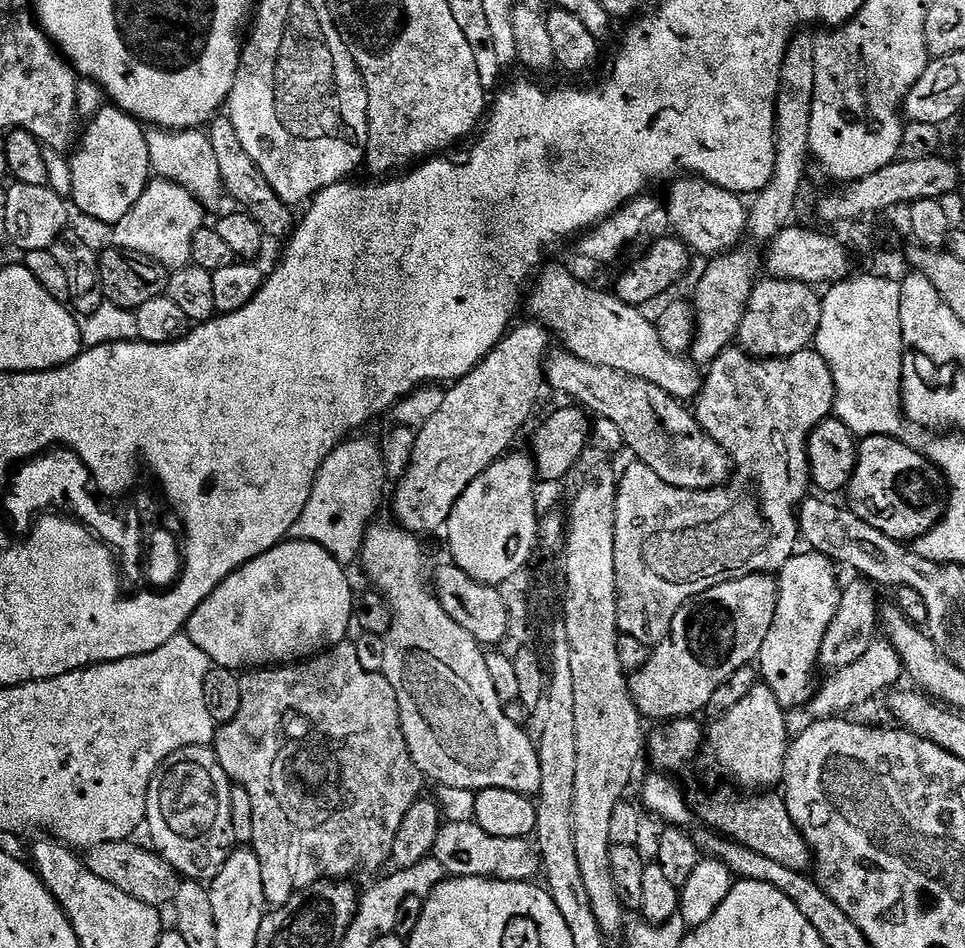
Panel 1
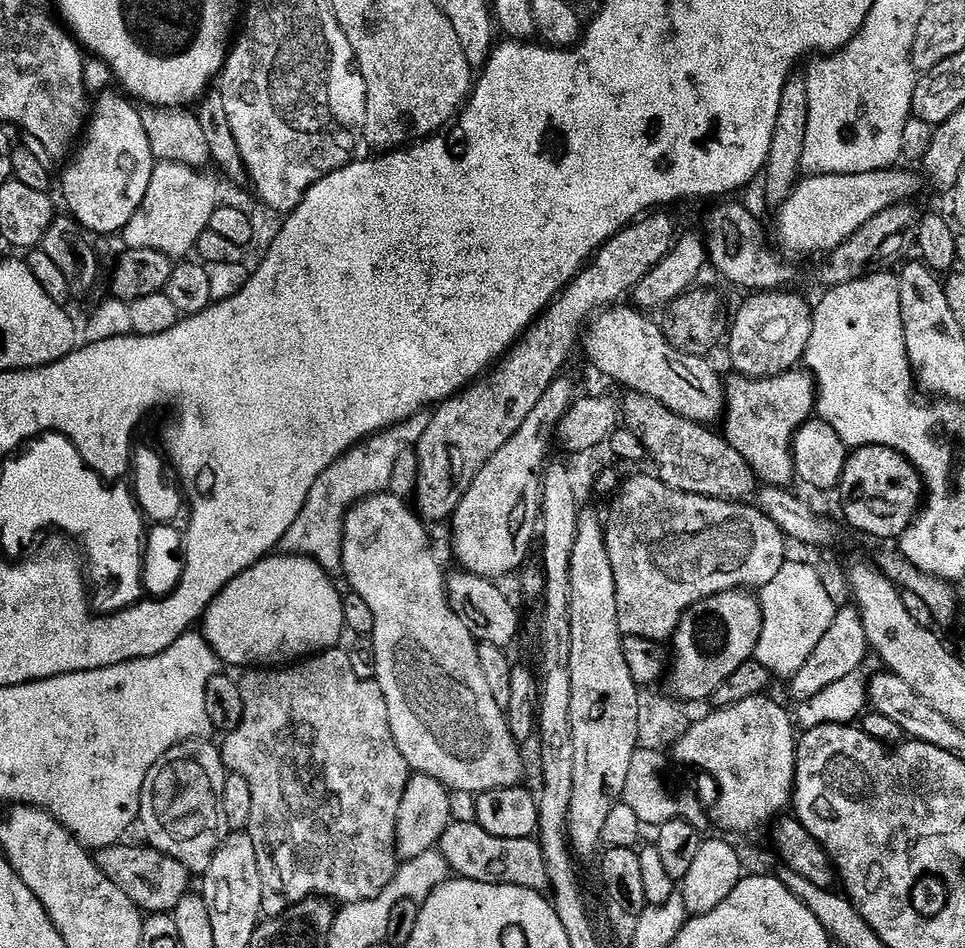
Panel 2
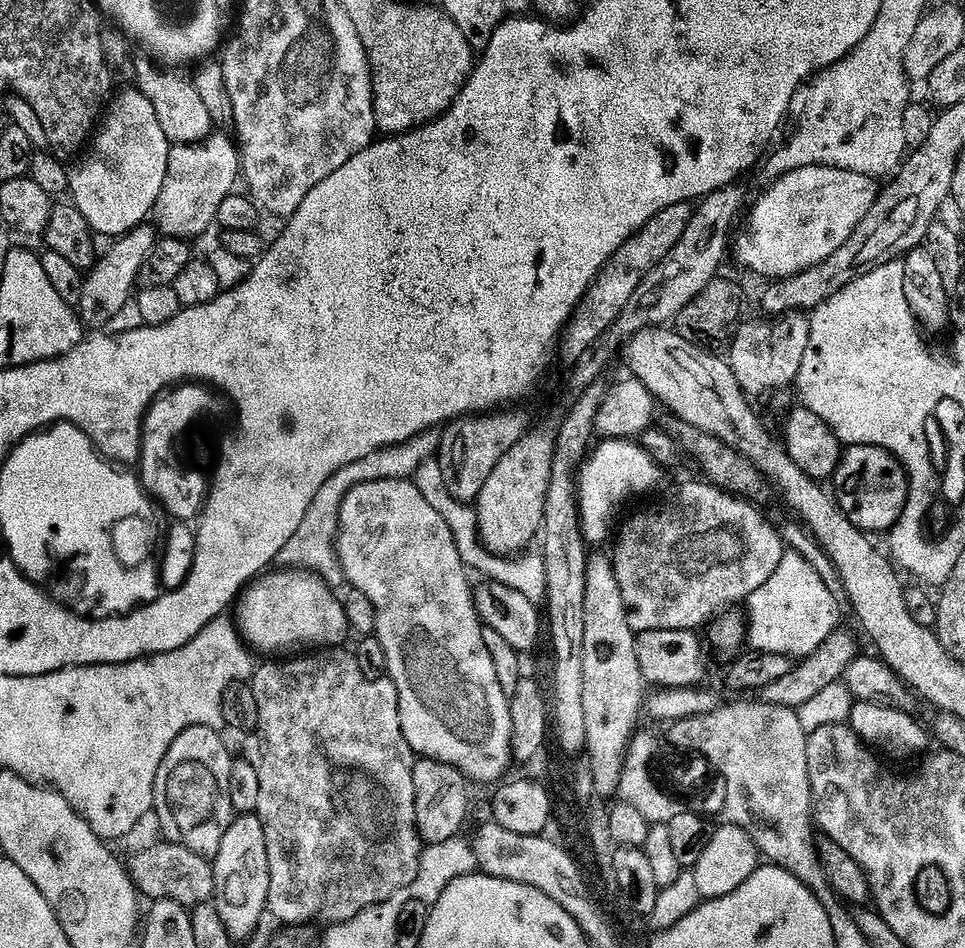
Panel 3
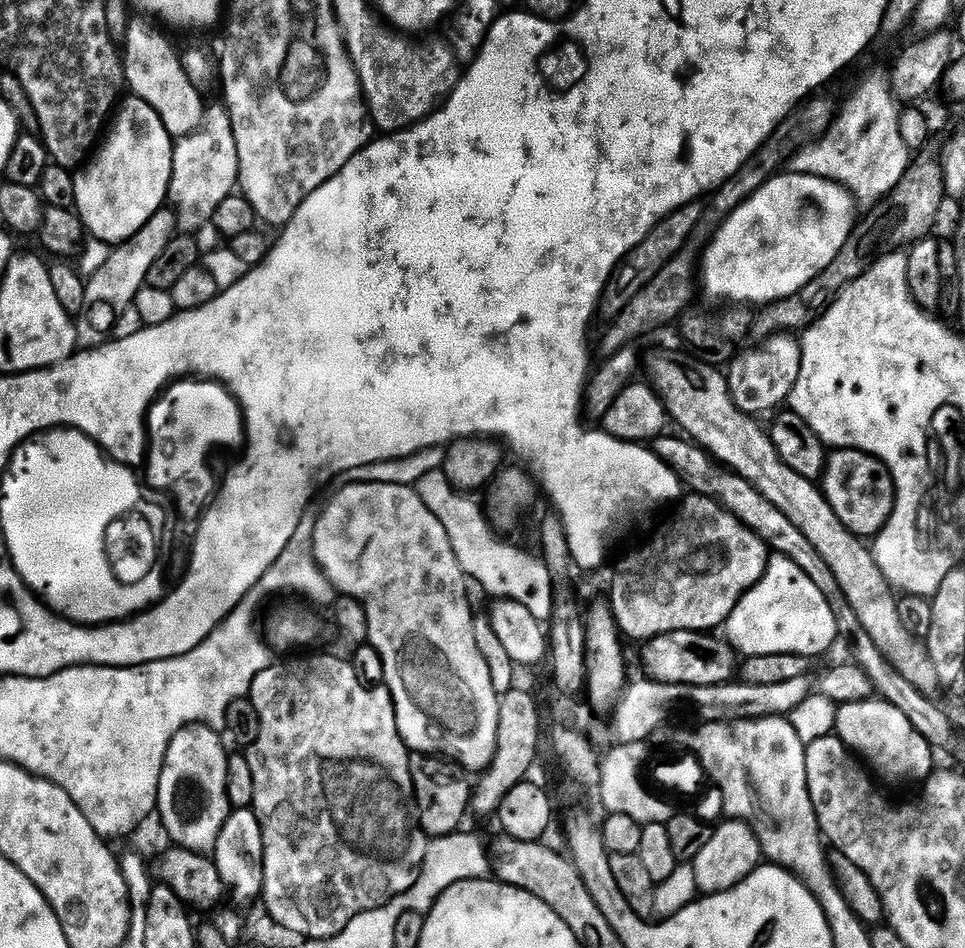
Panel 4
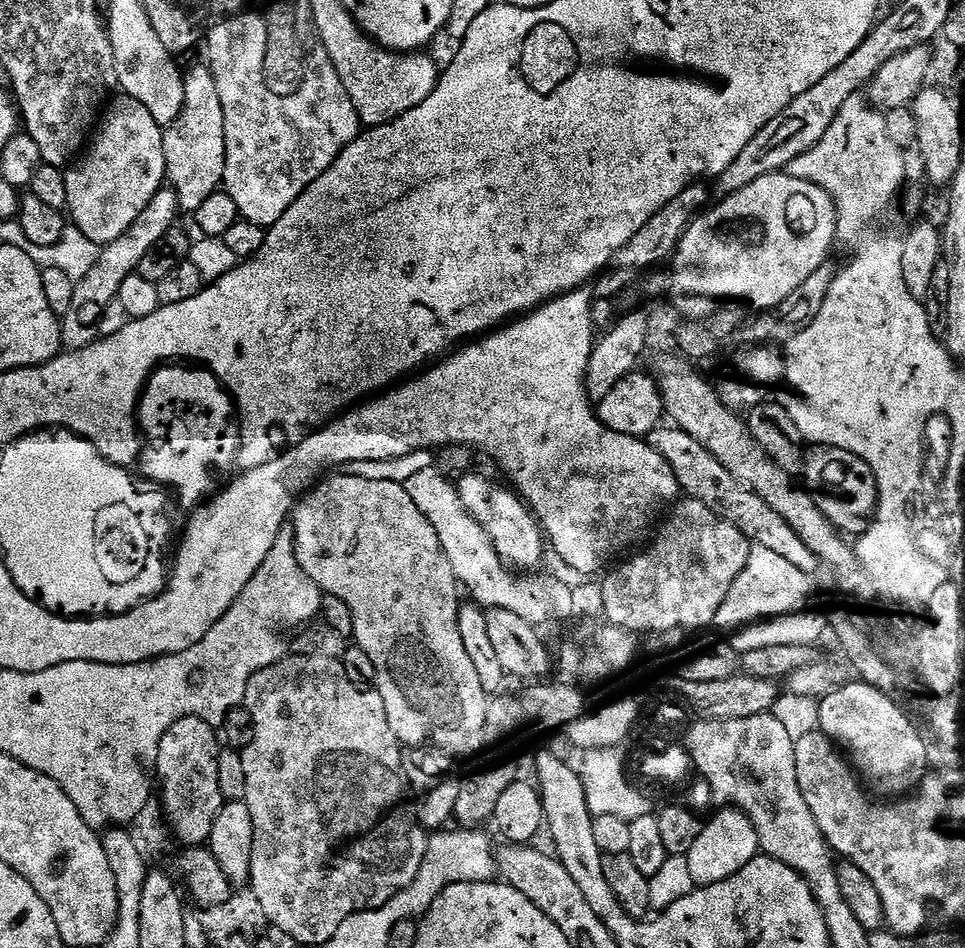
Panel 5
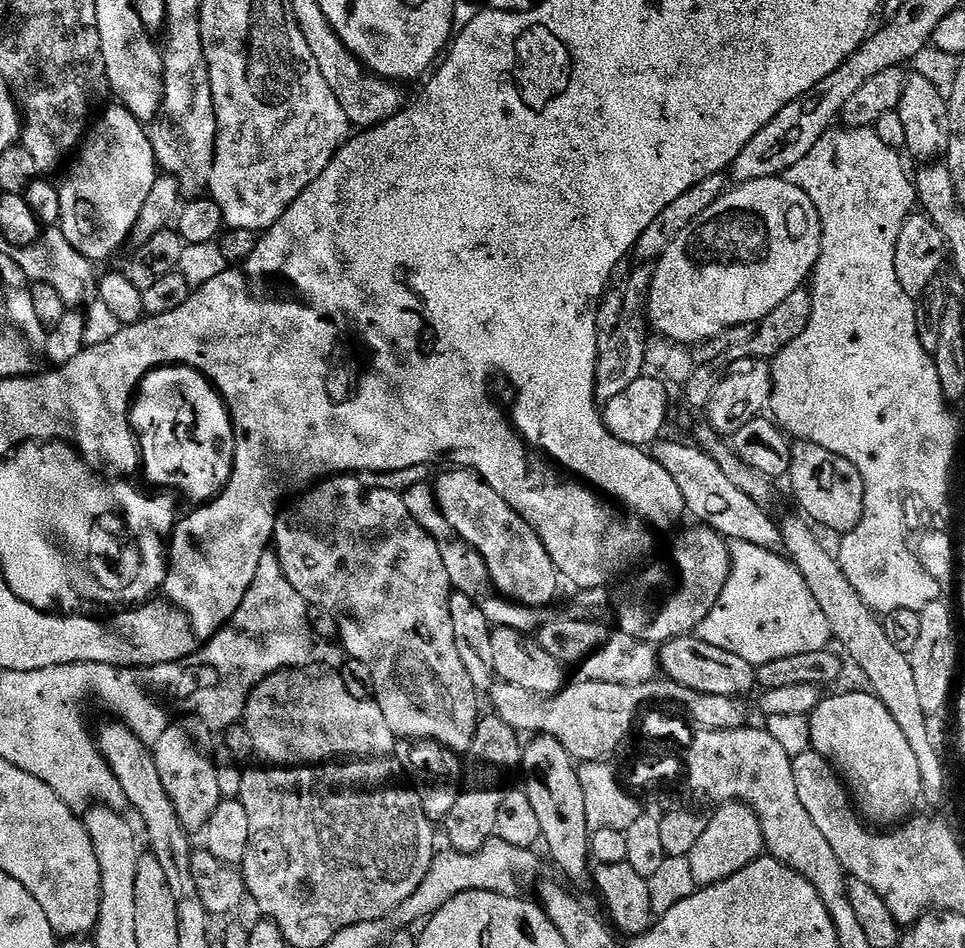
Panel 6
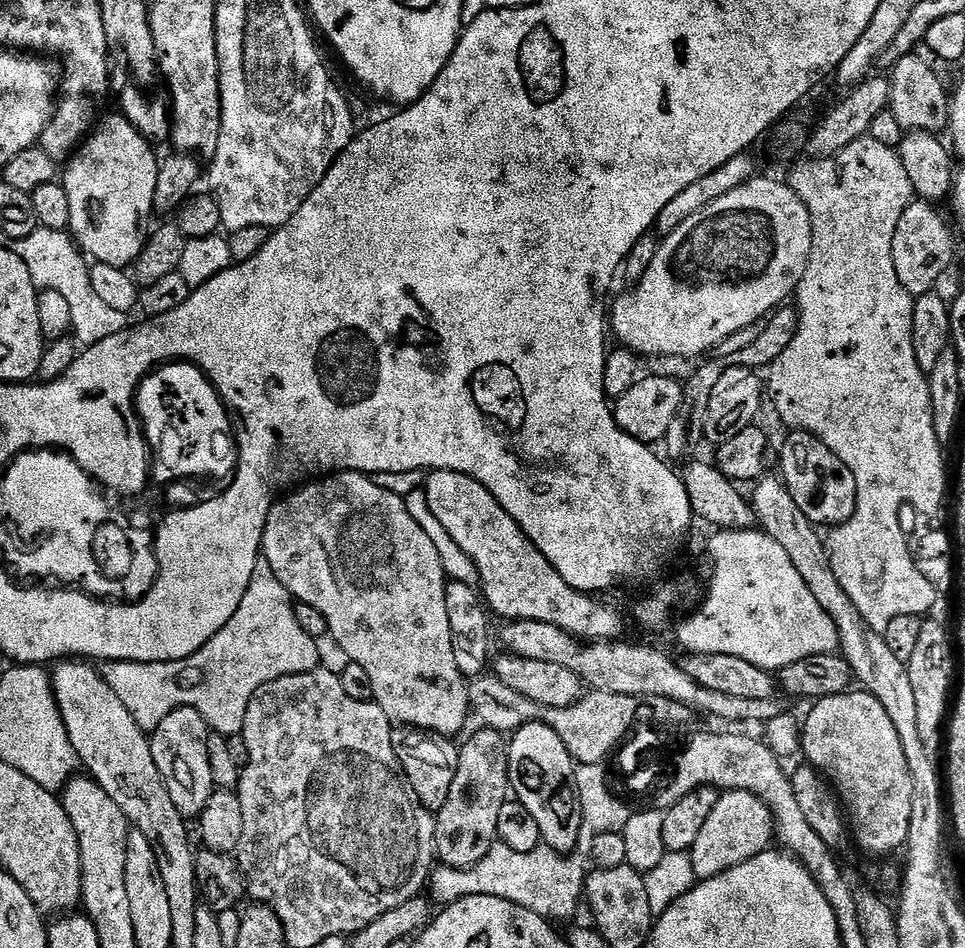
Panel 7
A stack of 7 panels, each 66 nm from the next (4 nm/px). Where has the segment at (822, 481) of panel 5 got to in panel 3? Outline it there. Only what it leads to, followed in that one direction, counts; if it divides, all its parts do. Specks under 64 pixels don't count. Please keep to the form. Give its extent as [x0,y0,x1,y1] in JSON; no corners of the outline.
[830,444,908,534]

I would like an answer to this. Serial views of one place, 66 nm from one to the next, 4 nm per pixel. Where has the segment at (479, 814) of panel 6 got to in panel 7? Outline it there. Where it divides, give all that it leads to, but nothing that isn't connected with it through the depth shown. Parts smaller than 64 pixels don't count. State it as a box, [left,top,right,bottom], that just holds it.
[436,727,510,868]

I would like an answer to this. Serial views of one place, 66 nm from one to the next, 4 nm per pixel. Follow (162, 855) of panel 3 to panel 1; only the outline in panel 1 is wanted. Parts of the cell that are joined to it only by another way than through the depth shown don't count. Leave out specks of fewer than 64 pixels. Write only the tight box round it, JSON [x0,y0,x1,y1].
[83,839,178,906]

